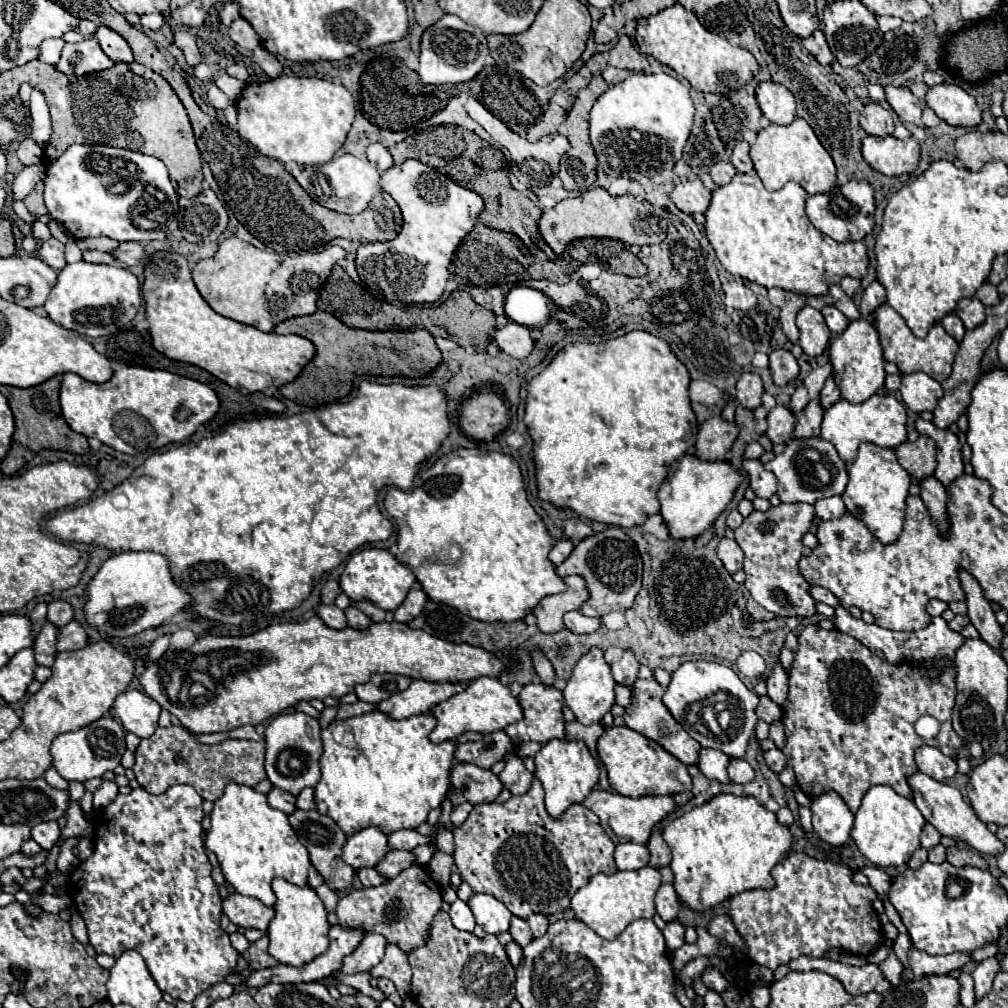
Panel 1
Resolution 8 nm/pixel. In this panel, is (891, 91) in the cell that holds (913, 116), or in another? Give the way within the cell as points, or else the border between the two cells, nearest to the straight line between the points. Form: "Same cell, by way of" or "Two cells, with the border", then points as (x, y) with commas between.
Same cell, by way of (903, 103)

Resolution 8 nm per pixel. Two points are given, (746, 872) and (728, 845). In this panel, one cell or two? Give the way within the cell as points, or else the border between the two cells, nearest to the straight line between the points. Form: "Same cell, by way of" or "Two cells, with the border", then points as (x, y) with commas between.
Same cell, by way of (739, 857)

